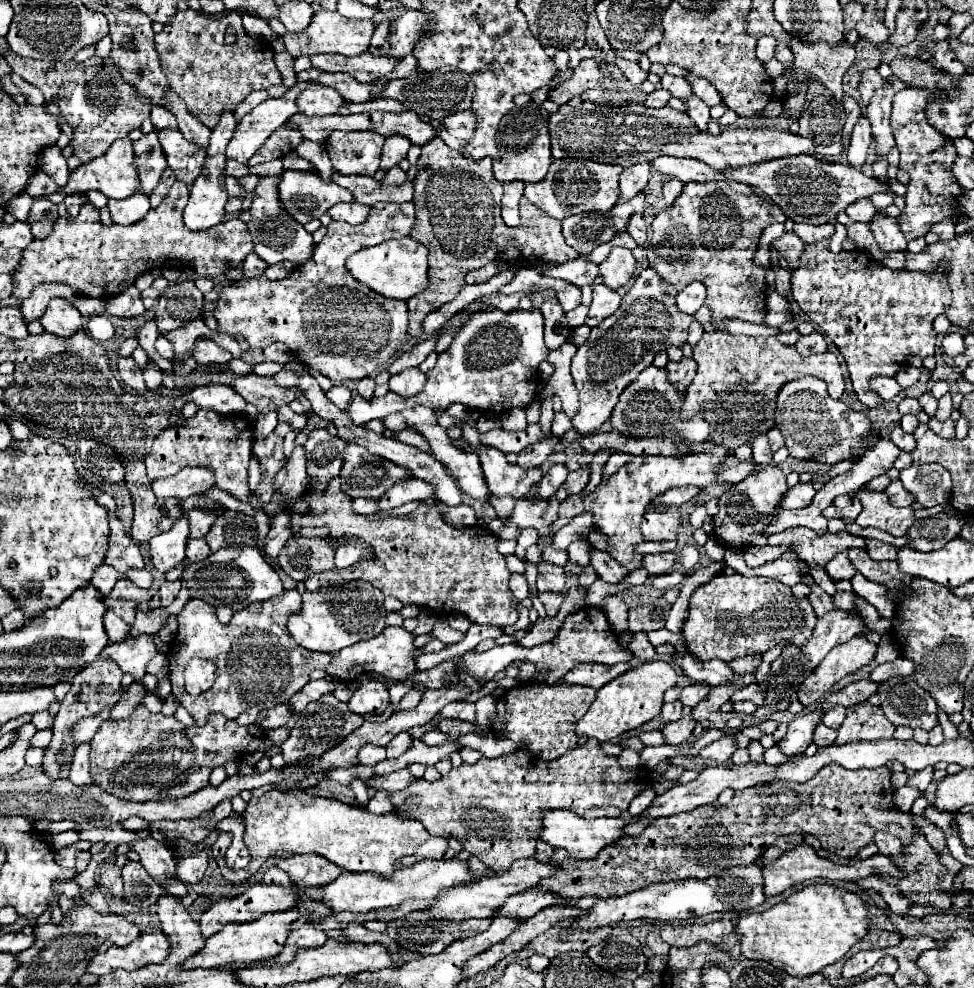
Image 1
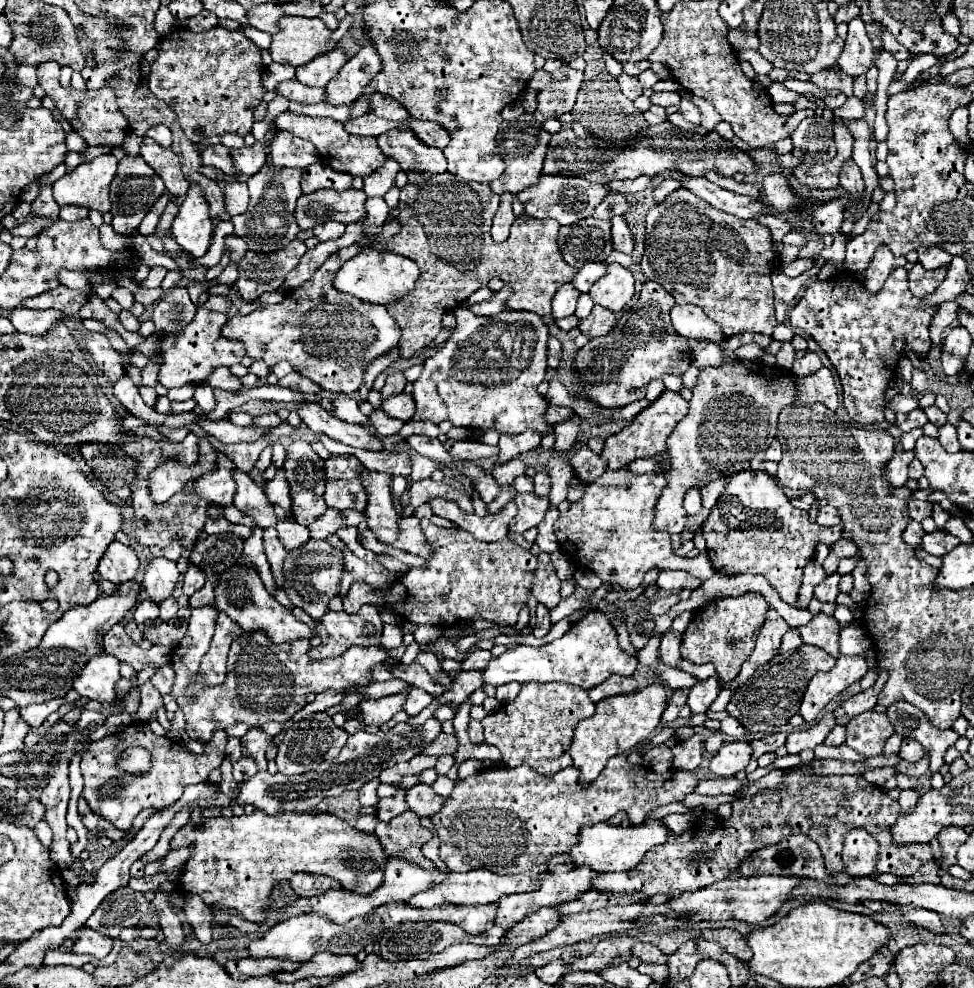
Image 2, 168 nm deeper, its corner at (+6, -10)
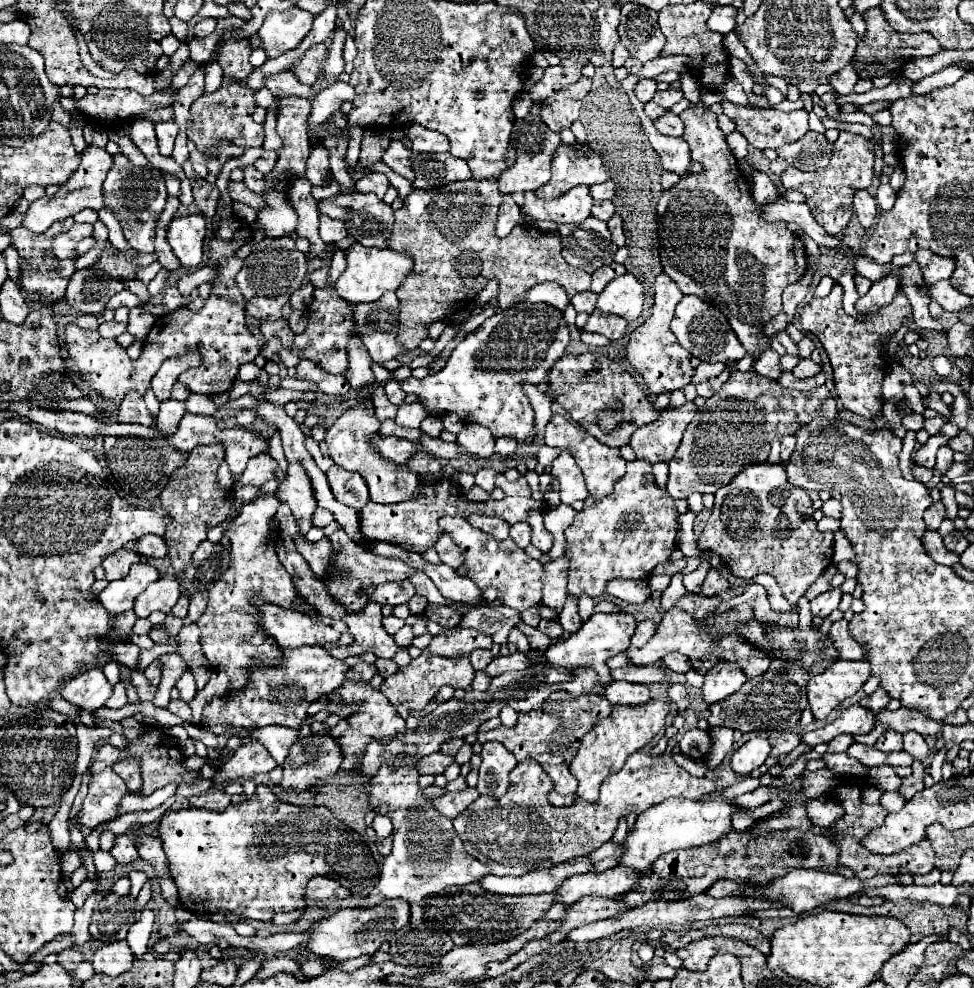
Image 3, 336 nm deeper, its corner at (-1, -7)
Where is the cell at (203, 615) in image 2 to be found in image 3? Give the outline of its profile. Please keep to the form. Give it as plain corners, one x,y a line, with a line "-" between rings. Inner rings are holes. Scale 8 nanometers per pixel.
297,648
293,652
285,650
285,668
275,668
273,672
265,672
265,668
257,668
253,672
249,686
233,692
223,698
213,698
201,718
201,726
211,728
261,728
267,724
281,724
299,730
303,718
307,716
307,706
323,692
331,692
339,688
345,680
345,672
349,668
329,656
325,648

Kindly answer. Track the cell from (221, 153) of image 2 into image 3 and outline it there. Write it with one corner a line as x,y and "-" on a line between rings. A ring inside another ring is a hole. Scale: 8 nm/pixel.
245,166
245,184
249,190
253,190
255,194
263,196
265,194
265,182
263,182
263,174
257,172
253,166

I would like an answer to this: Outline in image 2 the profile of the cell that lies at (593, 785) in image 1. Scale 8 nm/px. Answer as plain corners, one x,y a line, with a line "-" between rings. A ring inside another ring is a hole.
622,753
622,755
616,755
616,757
612,757
612,759
608,759
608,763
606,763
602,775
598,775
598,779
592,781
592,783
588,783
588,785
578,783
578,775
580,775
580,771
574,769
572,765
566,767
566,769
562,769
562,771
558,771
554,777
534,773
530,767
520,765
520,767
514,767
514,769
512,769
512,767
486,767
486,769
478,771
476,775
472,775
472,777
468,777
468,779
458,779
458,781
456,781
456,787
454,787
454,791
452,791
452,795
446,797
442,809
440,809
436,815
430,817
430,821
432,821
432,825
434,825
434,835
440,839
440,859
448,865
450,871
470,871
470,869
474,869
474,867
486,867
486,869
490,869
490,871
496,871
498,875
528,875
528,877
536,877
536,875
540,875
540,873
546,871
548,859
550,859
552,855
556,855
556,853
566,853
566,851
574,845
574,839
576,839
578,829
580,829
582,825
596,825
596,823
600,823
600,821
608,821
608,819
614,817
618,811
626,811
628,817
630,817
630,821
632,821
634,825
638,825
638,823
644,821
644,817
646,817
652,809
656,809
656,807
660,807
660,805
668,805
668,803
672,803
672,801
682,801
688,793
694,791
694,787
696,787
696,783
698,783
698,779
696,779
690,771
682,771
682,773
670,771
670,773
666,773
666,775
658,775
658,773
654,773
650,767
644,767
644,765
630,765
630,763
626,761
626,755
624,755
624,753

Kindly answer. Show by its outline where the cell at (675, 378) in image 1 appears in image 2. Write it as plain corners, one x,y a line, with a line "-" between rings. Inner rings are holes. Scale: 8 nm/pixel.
664,389
662,395
650,403
650,407
640,411
636,415
636,419
628,423
628,427
624,427
620,433
616,433
604,441
604,449
602,449
600,457
608,463
606,469
610,469
610,471
622,469
622,465
628,461
648,459
648,457
654,457
656,453
664,451
666,449
666,437
674,431
674,427
686,415
686,411
688,411
686,399
676,391

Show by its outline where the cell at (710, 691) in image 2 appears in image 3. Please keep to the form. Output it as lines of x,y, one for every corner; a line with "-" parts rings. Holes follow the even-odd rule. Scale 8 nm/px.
717,662
705,676
703,700
705,704
715,704
717,700
725,700
725,696
731,696
733,692
737,692
745,682
747,682
747,676
739,668
739,664

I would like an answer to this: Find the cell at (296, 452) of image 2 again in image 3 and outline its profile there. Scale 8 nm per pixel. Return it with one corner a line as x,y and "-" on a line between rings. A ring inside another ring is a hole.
291,464
287,468
287,478
275,490
281,504
287,504
297,520
297,530
307,534
311,528
311,514
317,508
313,500
313,490
309,488
309,476
301,472
301,464

